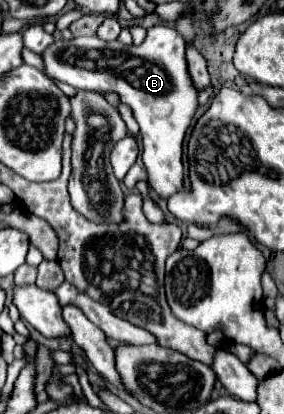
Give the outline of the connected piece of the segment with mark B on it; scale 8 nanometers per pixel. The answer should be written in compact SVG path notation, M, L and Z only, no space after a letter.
M155 24L147 30L147 38L141 44L119 44L115 42L105 42L97 36L79 36L71 40L55 40L45 52L45 68L47 74L67 82L73 88L85 88L85 90L95 90L101 94L115 92L119 96L119 104L127 104L133 110L133 118L137 120L141 128L141 138L143 138L143 164L149 174L149 186L161 196L169 198L177 190L181 190L183 184L183 164L181 164L181 144L185 138L185 130L191 126L191 120L199 108L199 90L193 86L193 80L189 76L189 66L185 60L185 50L187 42L185 38L171 26L165 24Z

